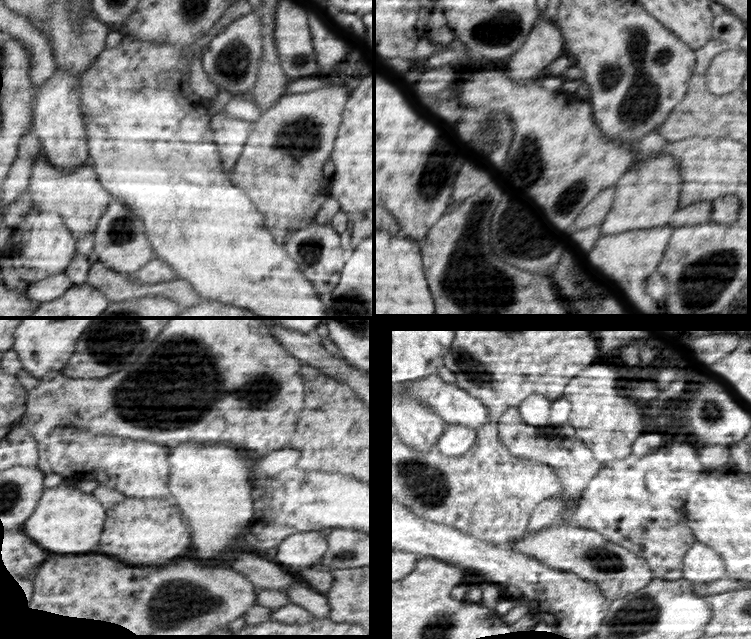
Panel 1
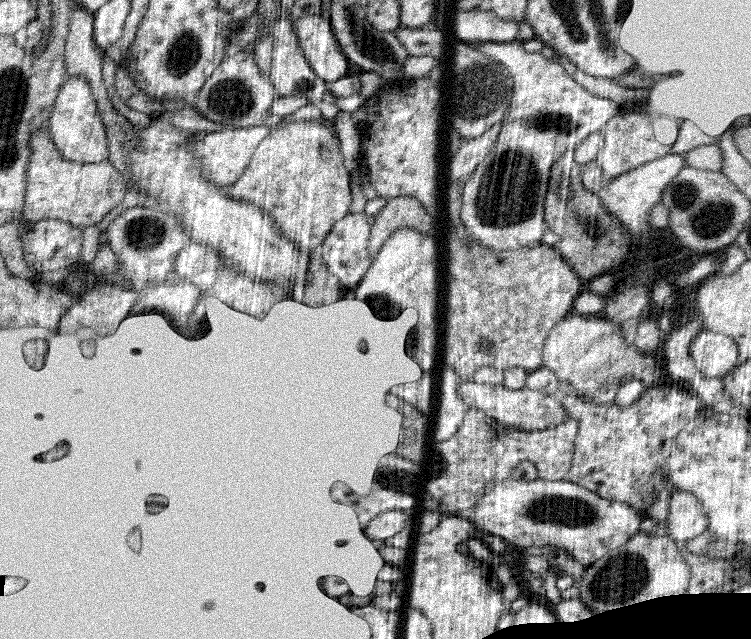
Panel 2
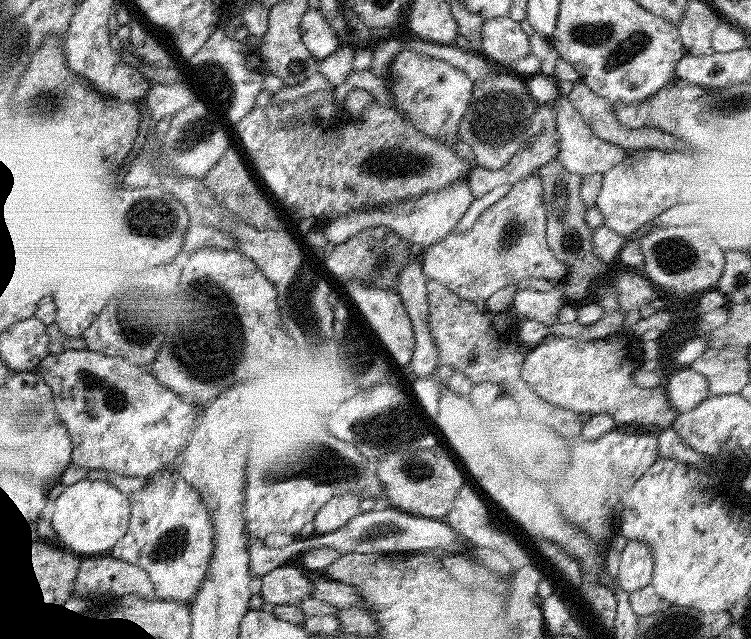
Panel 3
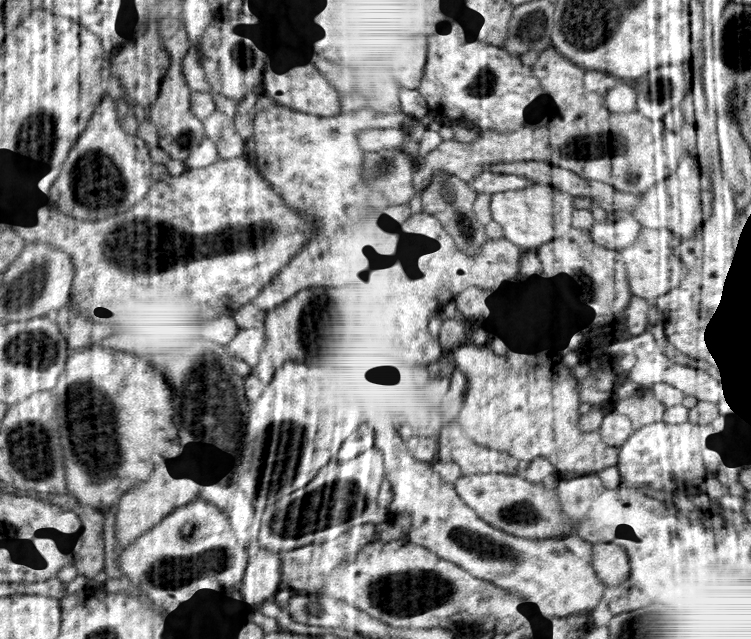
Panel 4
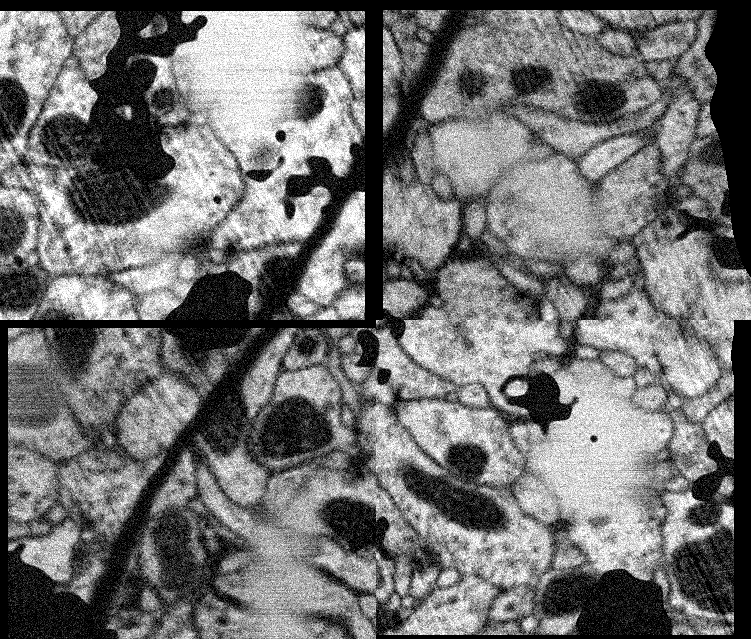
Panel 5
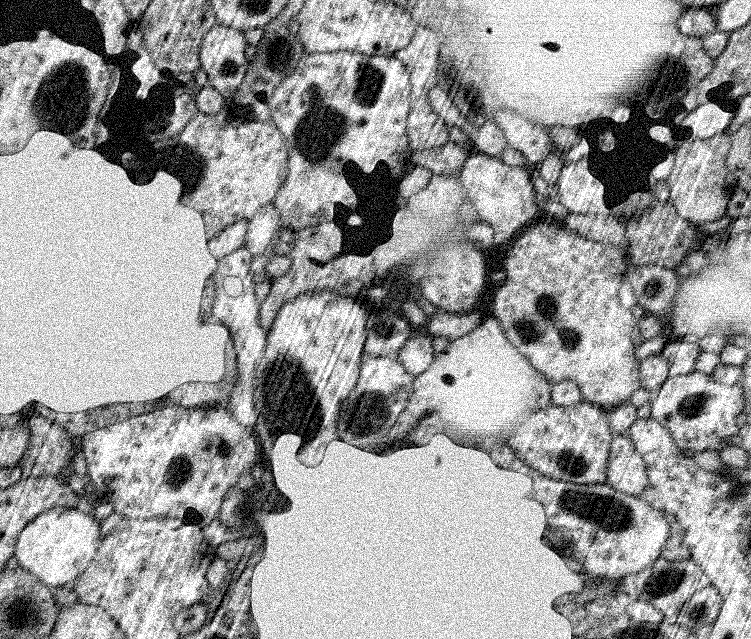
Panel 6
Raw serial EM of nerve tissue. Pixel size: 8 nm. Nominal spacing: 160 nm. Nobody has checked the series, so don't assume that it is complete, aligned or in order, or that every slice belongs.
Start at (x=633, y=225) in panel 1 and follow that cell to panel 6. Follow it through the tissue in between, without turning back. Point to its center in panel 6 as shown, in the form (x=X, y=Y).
(x=532, y=140)

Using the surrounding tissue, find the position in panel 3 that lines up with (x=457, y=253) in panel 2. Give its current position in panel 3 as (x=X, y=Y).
(x=457, y=290)

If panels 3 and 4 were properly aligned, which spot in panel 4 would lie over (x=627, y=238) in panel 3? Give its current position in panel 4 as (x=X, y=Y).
(x=529, y=261)

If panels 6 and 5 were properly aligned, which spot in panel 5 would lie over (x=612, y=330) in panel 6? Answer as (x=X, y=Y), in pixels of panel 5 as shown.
(x=521, y=340)

